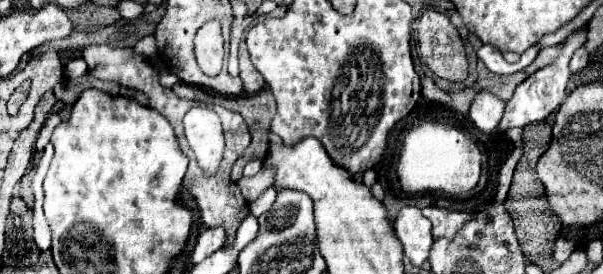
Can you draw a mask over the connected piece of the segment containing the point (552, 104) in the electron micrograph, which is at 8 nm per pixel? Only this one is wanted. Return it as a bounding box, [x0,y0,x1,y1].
[497,28,585,132]

